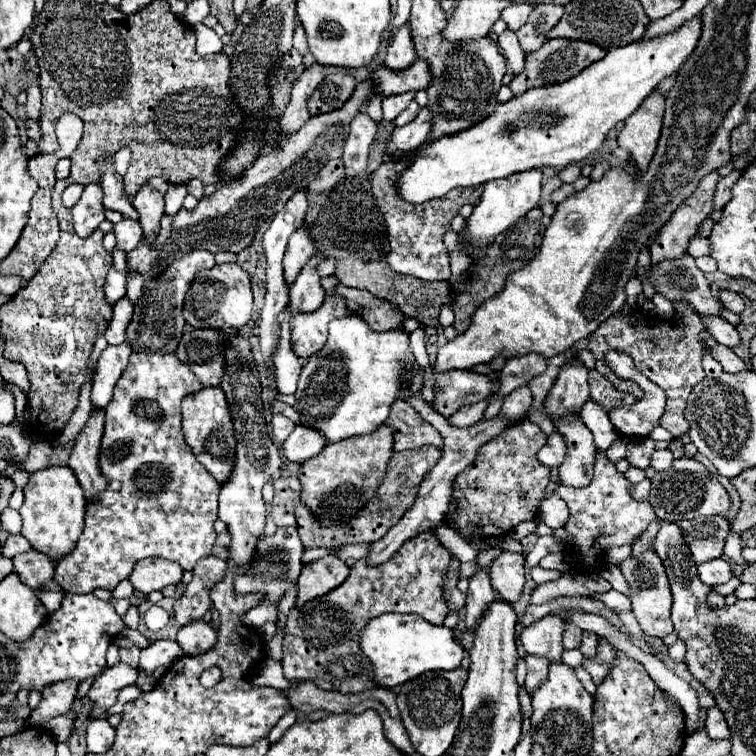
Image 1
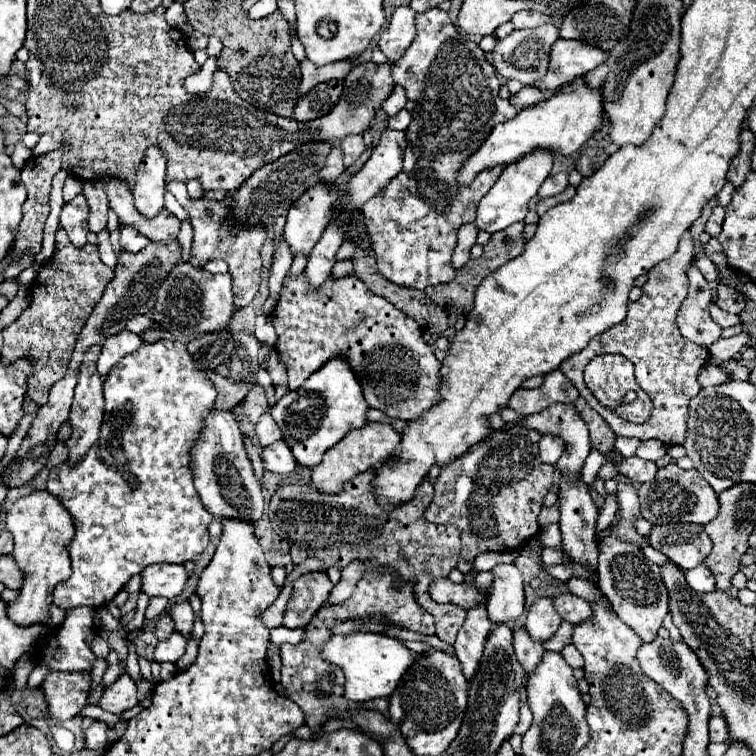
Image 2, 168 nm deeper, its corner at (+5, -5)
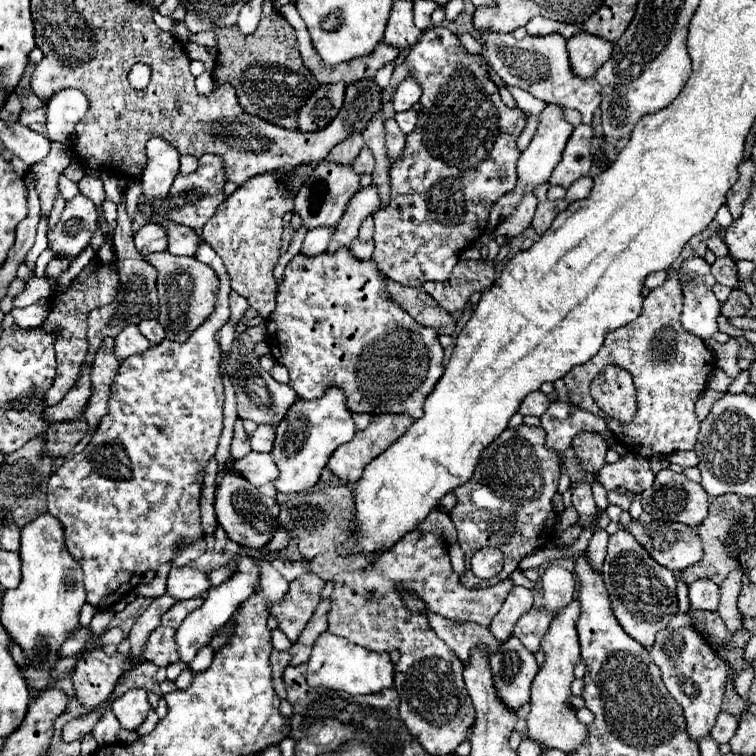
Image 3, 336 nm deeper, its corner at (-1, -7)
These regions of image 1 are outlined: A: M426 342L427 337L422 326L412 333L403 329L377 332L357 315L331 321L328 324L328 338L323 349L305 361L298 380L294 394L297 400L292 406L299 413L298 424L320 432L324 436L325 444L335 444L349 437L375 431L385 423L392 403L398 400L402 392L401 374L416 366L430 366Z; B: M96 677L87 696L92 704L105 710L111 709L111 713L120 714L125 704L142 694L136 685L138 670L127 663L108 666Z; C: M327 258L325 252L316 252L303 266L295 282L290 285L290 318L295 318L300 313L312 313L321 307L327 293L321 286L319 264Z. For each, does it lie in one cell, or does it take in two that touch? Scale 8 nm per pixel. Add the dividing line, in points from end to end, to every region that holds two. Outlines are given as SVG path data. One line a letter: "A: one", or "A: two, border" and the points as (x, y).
A: two, border (410, 333), (408, 335), (408, 347), (417, 365)
B: two, border (135, 684), (127, 685), (118, 694), (115, 703), (110, 708)
C: one

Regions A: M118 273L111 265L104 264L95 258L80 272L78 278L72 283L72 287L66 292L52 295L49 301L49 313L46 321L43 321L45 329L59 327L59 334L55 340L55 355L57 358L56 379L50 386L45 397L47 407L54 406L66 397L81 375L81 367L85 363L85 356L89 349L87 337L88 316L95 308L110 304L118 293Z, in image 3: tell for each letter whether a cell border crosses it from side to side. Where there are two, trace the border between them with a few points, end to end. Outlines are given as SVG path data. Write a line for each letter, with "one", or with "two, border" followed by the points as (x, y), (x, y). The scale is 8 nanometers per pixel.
A: one

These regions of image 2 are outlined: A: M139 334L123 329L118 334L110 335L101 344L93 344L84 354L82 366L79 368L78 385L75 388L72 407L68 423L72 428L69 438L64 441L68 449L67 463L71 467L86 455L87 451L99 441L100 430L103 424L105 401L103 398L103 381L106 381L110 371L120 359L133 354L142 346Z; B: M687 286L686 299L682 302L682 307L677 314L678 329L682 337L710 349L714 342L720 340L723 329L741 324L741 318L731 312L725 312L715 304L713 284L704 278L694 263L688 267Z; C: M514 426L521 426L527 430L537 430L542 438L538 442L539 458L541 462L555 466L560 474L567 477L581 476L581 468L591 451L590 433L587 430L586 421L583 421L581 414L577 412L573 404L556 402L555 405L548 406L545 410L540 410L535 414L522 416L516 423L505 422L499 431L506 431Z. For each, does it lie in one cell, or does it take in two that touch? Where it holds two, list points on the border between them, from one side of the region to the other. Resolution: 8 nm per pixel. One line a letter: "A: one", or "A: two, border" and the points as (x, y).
A: two, border (101, 344), (101, 350), (95, 366), (97, 374), (103, 380)
B: two, border (713, 301), (707, 306), (709, 316), (723, 328)
C: two, border (542, 435), (544, 433), (556, 434), (563, 442), (564, 448), (555, 465)

